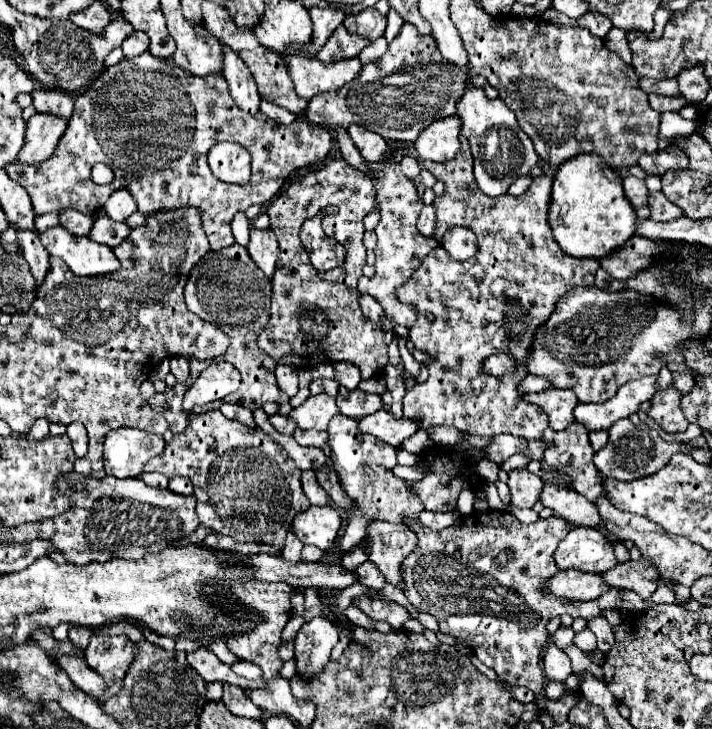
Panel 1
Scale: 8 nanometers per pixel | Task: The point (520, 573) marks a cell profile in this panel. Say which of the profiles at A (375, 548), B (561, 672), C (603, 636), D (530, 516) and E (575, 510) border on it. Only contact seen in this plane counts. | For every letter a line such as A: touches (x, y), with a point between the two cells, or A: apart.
A: touches (411, 551)
B: touches (543, 669)
C: touches (594, 616)
D: touches (519, 520)
E: touches (564, 519)

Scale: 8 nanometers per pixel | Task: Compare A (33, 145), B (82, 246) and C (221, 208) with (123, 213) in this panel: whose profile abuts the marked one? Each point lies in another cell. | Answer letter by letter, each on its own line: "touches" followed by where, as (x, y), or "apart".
A: apart
B: apart
C: touches (118, 190)

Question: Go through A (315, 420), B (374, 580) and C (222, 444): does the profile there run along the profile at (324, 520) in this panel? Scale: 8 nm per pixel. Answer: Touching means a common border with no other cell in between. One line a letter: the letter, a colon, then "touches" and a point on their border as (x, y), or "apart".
A: apart
B: apart
C: touches (297, 514)

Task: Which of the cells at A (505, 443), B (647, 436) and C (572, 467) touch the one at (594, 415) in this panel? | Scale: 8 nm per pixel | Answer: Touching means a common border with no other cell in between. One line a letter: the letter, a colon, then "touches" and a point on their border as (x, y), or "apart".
A: apart
B: touches (617, 420)
C: touches (582, 425)

